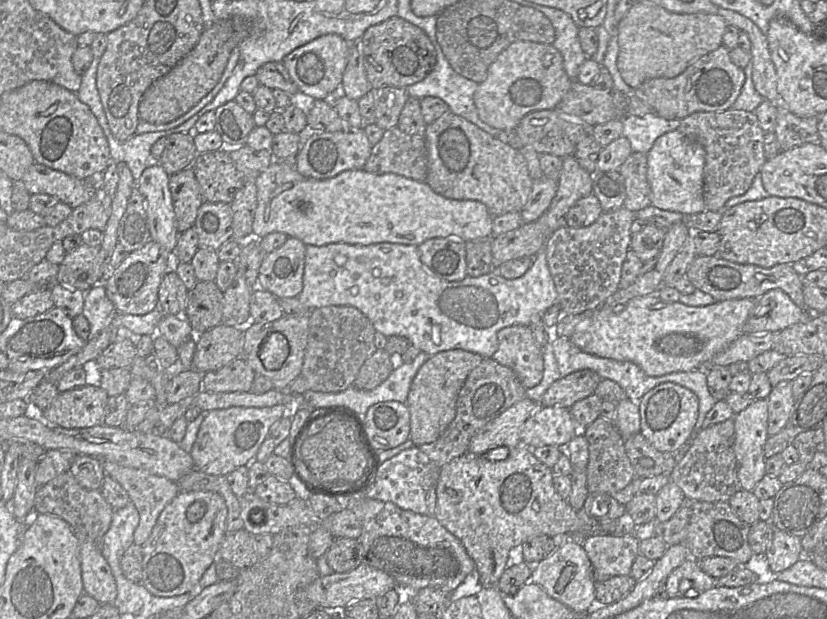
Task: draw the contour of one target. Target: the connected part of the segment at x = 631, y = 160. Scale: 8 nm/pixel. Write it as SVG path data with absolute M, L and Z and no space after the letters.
M632 152L619 166L618 171L624 178L626 197L624 207L637 211L651 205L651 189L647 179L647 155Z

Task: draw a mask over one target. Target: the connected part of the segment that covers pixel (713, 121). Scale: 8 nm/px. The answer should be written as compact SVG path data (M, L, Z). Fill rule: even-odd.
M734 110L696 112L680 120L677 129L705 150L703 199L707 211L721 212L728 200L743 195L766 162L764 135L753 112Z

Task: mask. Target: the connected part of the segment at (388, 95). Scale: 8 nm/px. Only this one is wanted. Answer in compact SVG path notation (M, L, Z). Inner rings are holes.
M381 87L372 89L375 99L373 119L365 119L364 124L375 124L383 130L396 127L400 113L409 98L405 88Z

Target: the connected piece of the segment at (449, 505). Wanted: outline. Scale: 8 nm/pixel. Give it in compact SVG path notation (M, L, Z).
M522 442L517 447L503 447L503 448L496 448L492 451L493 454L499 453L502 454L503 451L507 453L509 451L509 455L505 459L500 460L489 460L484 454L476 454L467 451L463 455L454 458L449 463L445 464L440 468L439 479L436 488L437 494L437 503L434 517L455 537L457 537L463 544L467 554L474 562L474 571L479 576L479 581L483 588L487 588L490 586L497 585L497 582L502 575L503 571L507 567L507 560L509 551L521 545L524 541L528 538L537 536L537 535L547 535L553 538L563 538L566 535L570 534L587 534L591 533L591 529L600 524L595 522L593 518L587 516L582 509L581 510L574 510L567 500L561 498L554 489L553 486L553 477L554 474L550 467L546 466L542 462L540 462L531 452L531 448L534 447L527 447Z

